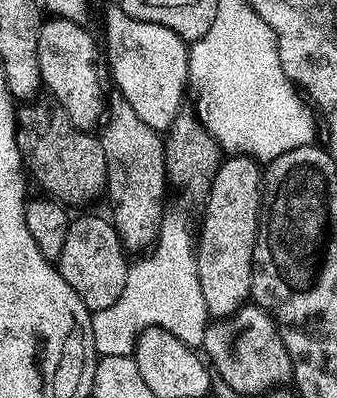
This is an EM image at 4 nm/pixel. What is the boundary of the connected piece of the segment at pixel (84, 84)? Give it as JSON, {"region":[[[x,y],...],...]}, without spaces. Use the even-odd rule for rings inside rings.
{"region":[[[48,18],[41,29],[37,57],[41,61],[43,86],[48,92],[51,90],[50,98],[65,109],[75,127],[94,132],[105,115],[105,95],[103,99],[103,75],[99,72],[101,47],[87,29],[82,23]]]}

